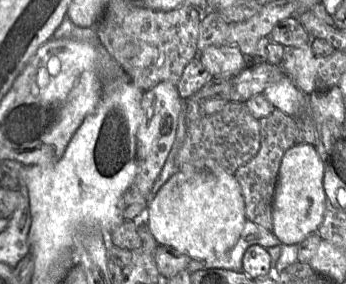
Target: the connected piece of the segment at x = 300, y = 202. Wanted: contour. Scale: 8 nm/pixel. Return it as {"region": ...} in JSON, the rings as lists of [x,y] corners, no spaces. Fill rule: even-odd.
{"region":[[[296,144],[285,152],[273,199],[273,232],[281,244],[298,245],[317,232],[326,209],[323,178],[324,163],[314,145]]]}

